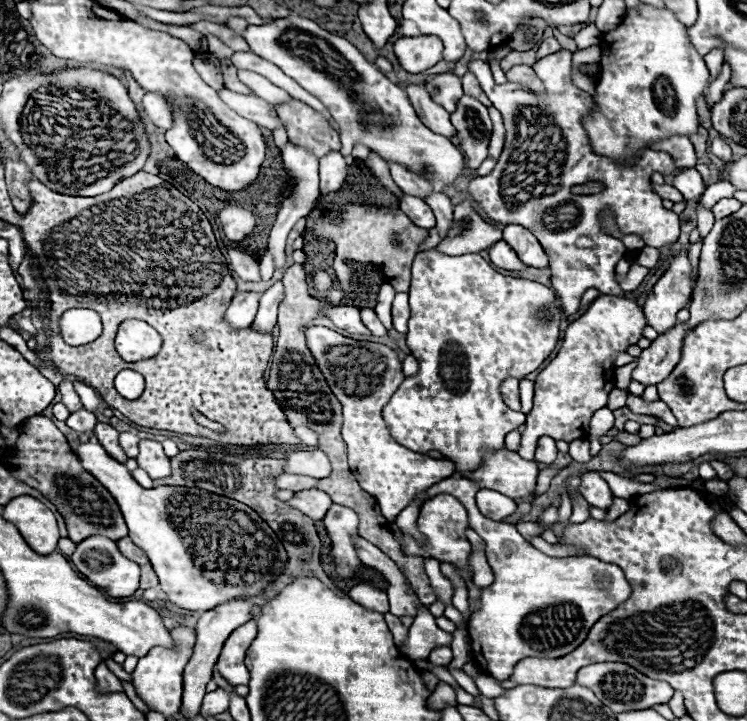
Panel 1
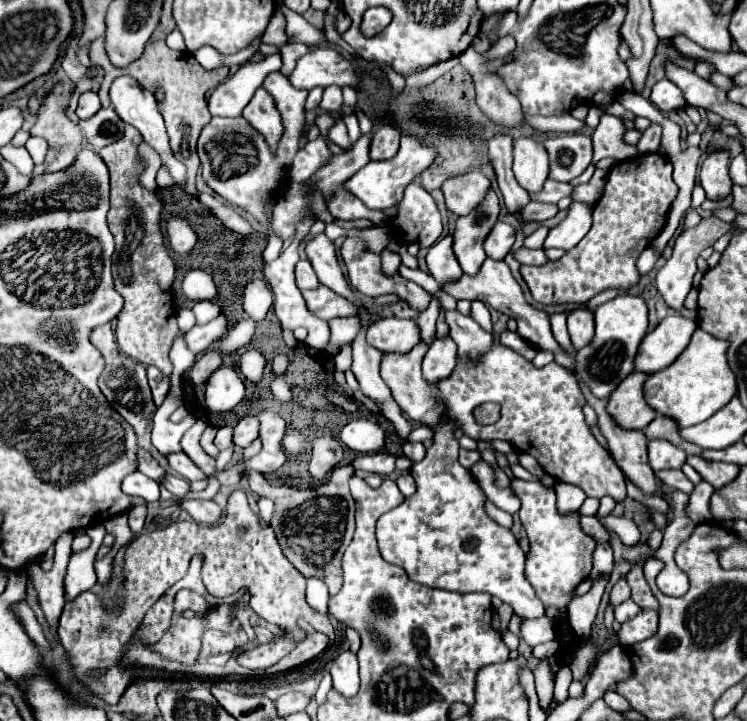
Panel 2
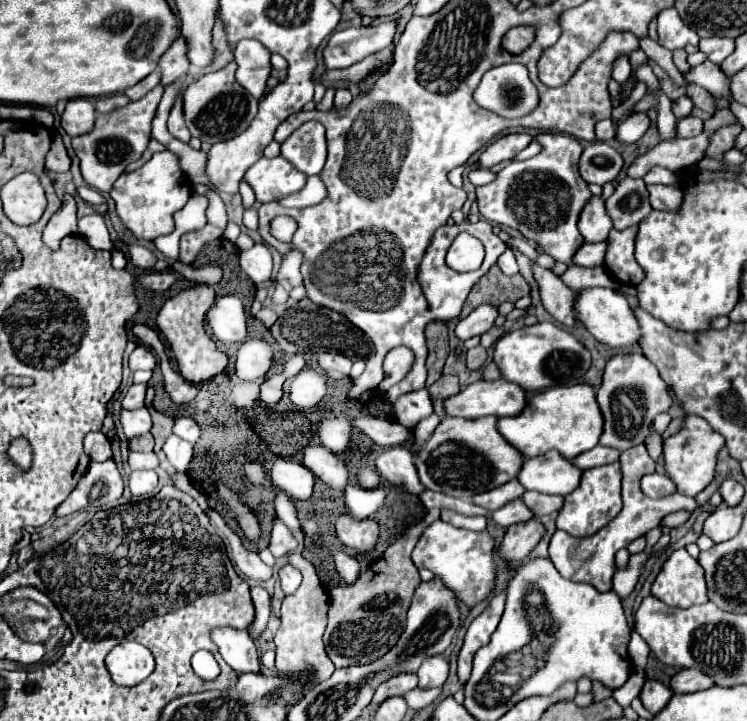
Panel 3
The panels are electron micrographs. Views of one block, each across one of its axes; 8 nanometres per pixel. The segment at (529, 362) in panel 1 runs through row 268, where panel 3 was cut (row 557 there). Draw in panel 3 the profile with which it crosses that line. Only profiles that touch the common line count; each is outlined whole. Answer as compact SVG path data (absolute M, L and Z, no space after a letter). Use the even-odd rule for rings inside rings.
M436 520L422 532L412 552L412 562L416 564L416 568L426 568L436 576L440 576L444 586L450 588L462 604L474 608L482 600L486 600L494 588L498 572L498 566L494 562L494 550L496 544L494 538L488 534L488 530L474 532L466 528L454 528L442 520Z

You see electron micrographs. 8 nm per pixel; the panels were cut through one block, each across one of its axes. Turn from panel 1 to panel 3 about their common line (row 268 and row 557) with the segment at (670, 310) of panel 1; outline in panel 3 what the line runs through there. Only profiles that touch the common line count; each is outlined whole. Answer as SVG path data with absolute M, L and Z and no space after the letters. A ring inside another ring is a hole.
M684 548L674 550L658 572L652 594L668 606L678 608L708 602L702 566Z

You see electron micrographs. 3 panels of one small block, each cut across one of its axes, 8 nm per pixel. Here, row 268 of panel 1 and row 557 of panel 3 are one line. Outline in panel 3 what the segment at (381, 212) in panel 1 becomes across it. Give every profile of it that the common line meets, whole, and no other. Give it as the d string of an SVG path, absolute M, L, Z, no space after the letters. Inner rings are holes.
M430 510L418 524L406 528L398 536L398 540L388 546L384 556L374 562L364 574L360 574L352 586L330 590L332 604L328 612L328 628L324 632L324 646L328 658L334 662L336 668L370 664L382 658L398 642L406 626L406 612L410 608L414 588L420 584L420 574L410 554L424 528L438 518L440 510Z

